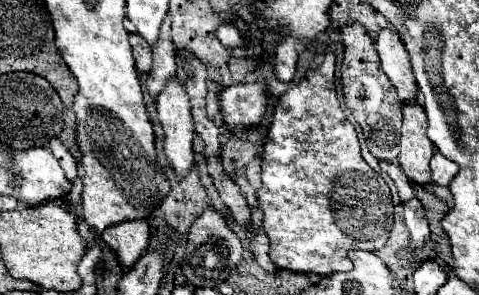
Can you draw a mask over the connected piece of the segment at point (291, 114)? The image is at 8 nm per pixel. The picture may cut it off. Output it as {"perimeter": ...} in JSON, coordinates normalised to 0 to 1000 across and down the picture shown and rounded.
{"perimeter":[[[693,176],[681,183],[672,224],[664,224],[660,237],[643,237],[639,264],[622,292],[605,298],[597,319],[585,325],[576,380],[572,380],[568,427],[559,441],[559,475],[551,488],[551,515],[547,515],[547,637],[539,644],[539,698],[551,719],[551,786],[555,786],[559,814],[564,814],[564,854],[559,854],[559,868],[572,888],[572,902],[585,908],[585,915],[610,915],[610,922],[635,922],[635,929],[656,922],[664,936],[681,936],[681,929],[697,929],[697,922],[727,922],[727,915],[735,915],[735,888],[727,881],[727,847],[785,854],[785,847],[793,847],[806,827],[810,793],[818,780],[823,698],[818,698],[818,671],[814,671],[814,637],[802,617],[802,603],[789,583],[781,583],[760,549],[760,536],[752,529],[752,488],[747,488],[743,441],[718,400],[718,380],[714,380],[714,366],[706,353],[706,332],[701,332],[701,305],[697,305],[697,217],[701,217],[701,190]]]}

